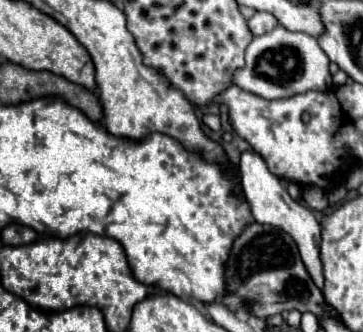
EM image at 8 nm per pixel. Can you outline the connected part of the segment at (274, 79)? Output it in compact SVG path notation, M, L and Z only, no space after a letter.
M277 26L275 30L255 36L251 44L245 50L245 66L237 68L233 72L233 82L265 100L281 100L291 98L309 90L317 92L329 92L331 72L329 72L329 58L317 44L317 40L303 32L291 32L283 26Z

